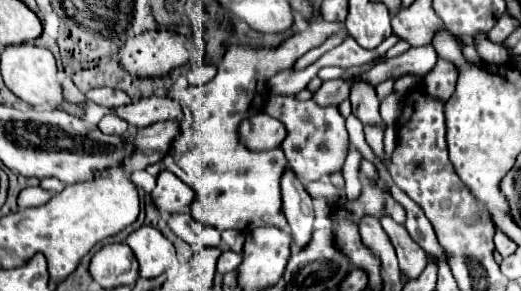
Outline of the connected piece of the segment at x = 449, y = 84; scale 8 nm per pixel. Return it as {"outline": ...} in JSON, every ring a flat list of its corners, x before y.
{"outline":[[437,60,433,72,429,72,429,76,425,76,423,80,425,94,445,102,453,94,455,80,457,80,457,70,453,68,453,64,449,64,447,60]]}

